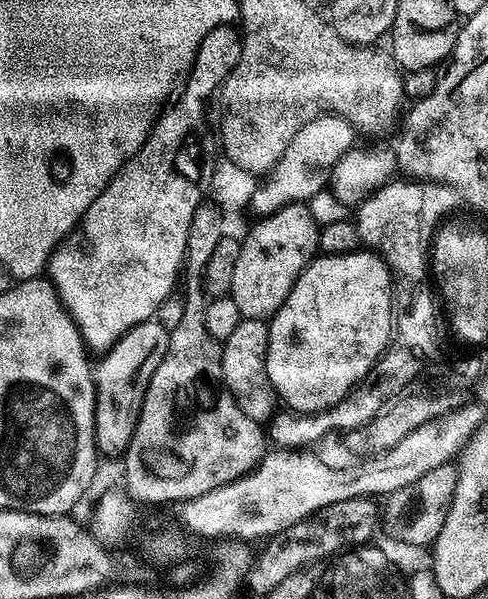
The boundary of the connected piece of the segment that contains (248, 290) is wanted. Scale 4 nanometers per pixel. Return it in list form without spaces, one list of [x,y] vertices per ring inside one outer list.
[[[289,203],[257,222],[242,239],[229,296],[236,301],[243,319],[269,320],[292,293],[302,270],[315,258],[320,228],[306,203]]]

